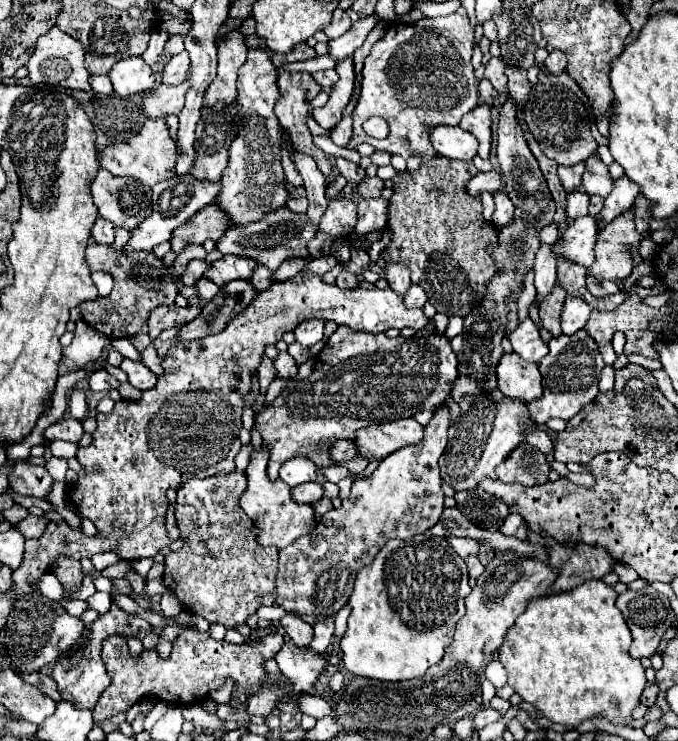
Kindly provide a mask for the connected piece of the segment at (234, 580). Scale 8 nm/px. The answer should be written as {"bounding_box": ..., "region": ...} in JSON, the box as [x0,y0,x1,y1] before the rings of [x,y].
{"bounding_box":[163,471,277,629],"region":[[[241,471],[229,475],[213,475],[207,479],[189,479],[179,487],[175,501],[175,519],[185,541],[179,551],[165,557],[163,585],[171,589],[187,607],[187,613],[201,615],[209,623],[223,623],[227,629],[245,623],[261,605],[275,605],[275,575],[277,575],[277,547],[261,547],[255,541],[253,523],[243,515],[239,497],[247,489],[247,477]]]}

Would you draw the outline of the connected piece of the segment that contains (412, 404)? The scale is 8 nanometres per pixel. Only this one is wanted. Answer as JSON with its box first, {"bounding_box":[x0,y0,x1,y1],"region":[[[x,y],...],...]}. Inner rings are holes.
{"bounding_box":[255,325,457,481],"region":[[[341,325],[341,327],[327,339],[323,351],[321,351],[319,357],[317,357],[317,363],[315,363],[315,367],[313,367],[313,373],[311,373],[307,379],[289,381],[289,383],[285,385],[285,389],[279,393],[279,397],[277,397],[271,405],[263,407],[263,411],[255,417],[255,429],[261,433],[263,447],[267,447],[267,451],[269,451],[269,463],[267,463],[267,475],[269,475],[269,479],[275,481],[279,476],[279,467],[281,467],[287,459],[293,459],[293,457],[311,457],[311,461],[313,461],[317,467],[329,467],[329,465],[333,465],[327,447],[329,447],[333,441],[337,441],[337,439],[349,439],[349,441],[353,441],[353,439],[355,439],[355,431],[361,429],[361,427],[367,427],[367,425],[371,425],[371,423],[389,423],[389,421],[395,421],[395,419],[399,419],[399,417],[413,417],[413,415],[415,415],[417,411],[421,411],[421,409],[435,411],[435,409],[449,397],[451,385],[453,385],[455,379],[457,379],[457,357],[455,357],[453,349],[451,349],[451,345],[449,345],[449,339],[447,339],[445,335],[429,335],[429,337],[425,337],[425,335],[417,333],[417,335],[409,337],[409,339],[405,339],[405,337],[401,337],[401,335],[395,337],[395,339],[389,339],[389,337],[383,335],[383,333],[357,333],[357,331],[351,331],[349,327],[343,327],[343,325]]]}

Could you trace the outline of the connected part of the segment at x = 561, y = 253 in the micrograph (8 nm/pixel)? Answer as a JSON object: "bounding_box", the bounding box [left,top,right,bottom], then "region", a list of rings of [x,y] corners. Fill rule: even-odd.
{"bounding_box":[551,217,597,267],"region":[[[579,217],[569,225],[559,241],[551,247],[555,257],[571,259],[573,263],[579,263],[583,267],[589,267],[593,263],[593,245],[597,237],[597,225],[593,217]]]}

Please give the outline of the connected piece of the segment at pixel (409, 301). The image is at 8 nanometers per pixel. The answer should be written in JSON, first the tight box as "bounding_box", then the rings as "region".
{"bounding_box":[403,283,427,307],"region":[[[413,283],[403,299],[405,299],[405,305],[407,307],[423,307],[425,301],[427,301],[427,295],[425,295],[425,291],[419,285]]]}

